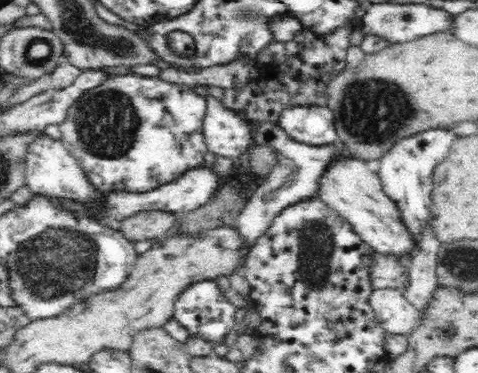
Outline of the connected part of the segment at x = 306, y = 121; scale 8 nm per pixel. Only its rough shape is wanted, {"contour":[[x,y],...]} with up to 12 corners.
{"contour":[[286,107],[276,123],[309,146],[338,142],[328,107]]}

